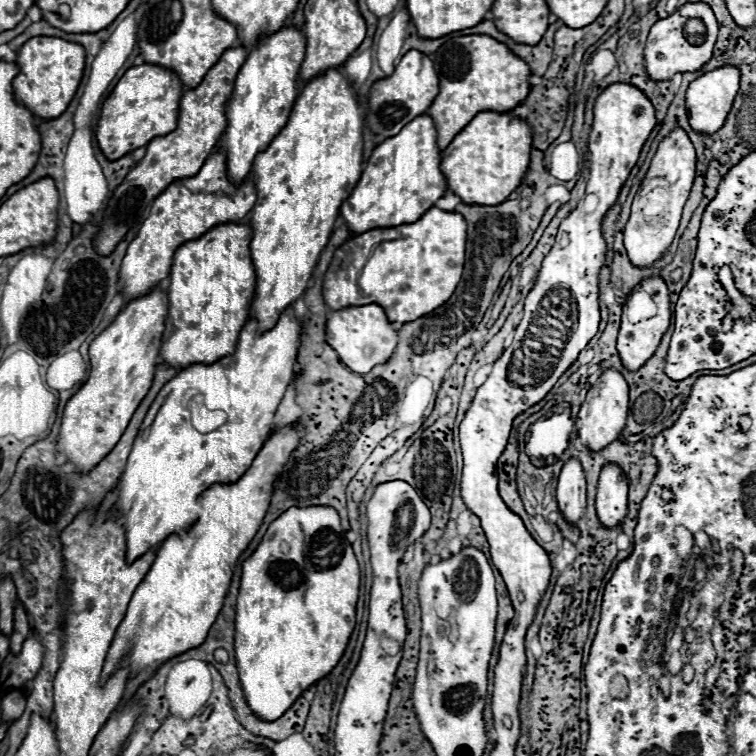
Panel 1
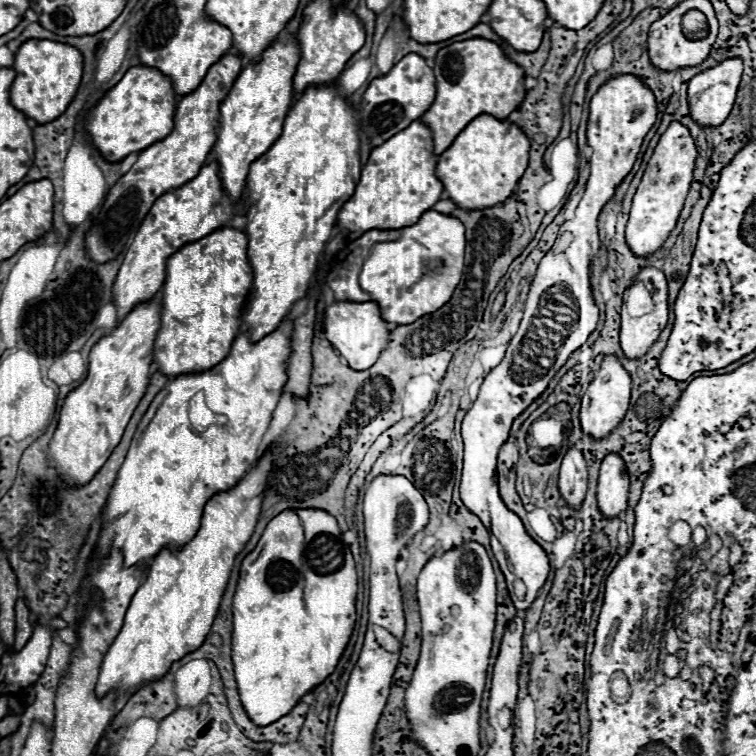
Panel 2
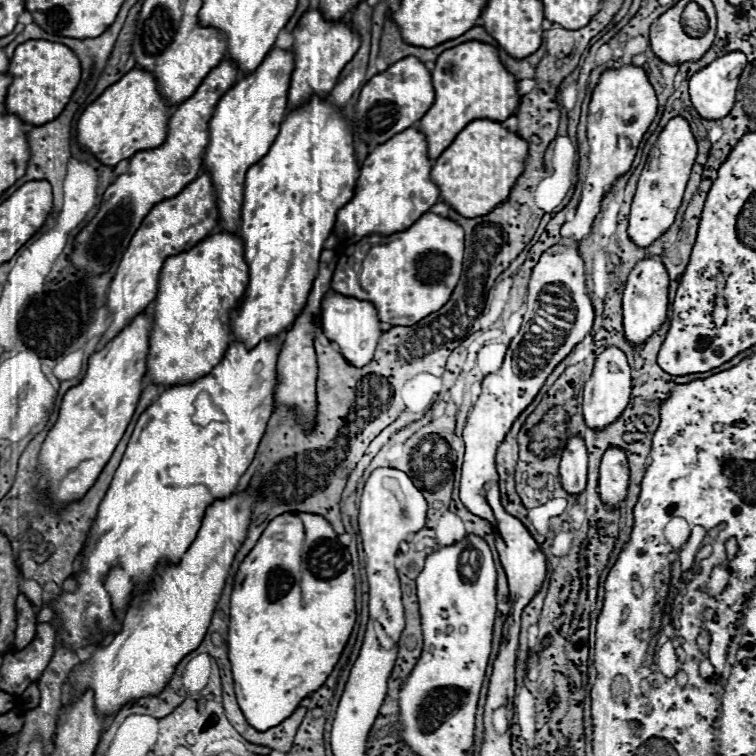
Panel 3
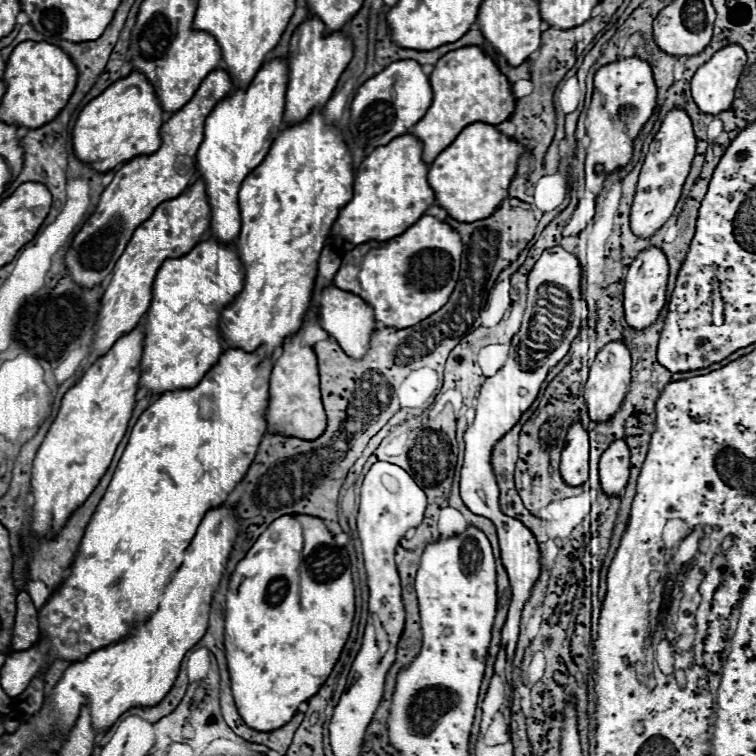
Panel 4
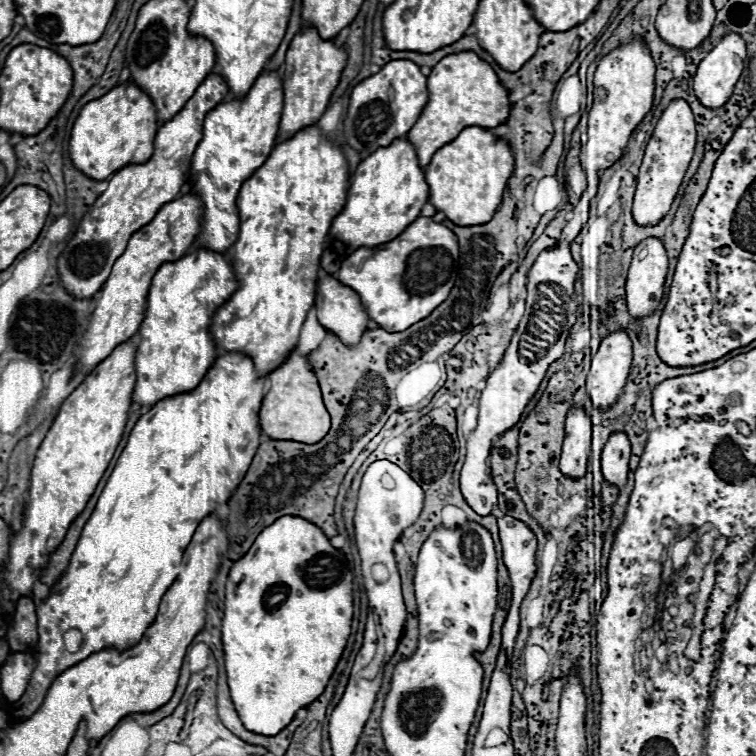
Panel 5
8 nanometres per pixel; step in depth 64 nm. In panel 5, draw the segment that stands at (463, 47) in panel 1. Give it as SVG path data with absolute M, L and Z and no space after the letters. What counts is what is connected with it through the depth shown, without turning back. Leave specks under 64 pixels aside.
M470 50L448 54L446 58L442 58L428 76L428 92L430 100L426 108L422 110L412 130L406 134L406 140L410 140L416 148L420 166L428 166L436 150L452 142L464 128L494 128L498 124L504 124L512 108L508 100L508 90L496 76L494 68Z

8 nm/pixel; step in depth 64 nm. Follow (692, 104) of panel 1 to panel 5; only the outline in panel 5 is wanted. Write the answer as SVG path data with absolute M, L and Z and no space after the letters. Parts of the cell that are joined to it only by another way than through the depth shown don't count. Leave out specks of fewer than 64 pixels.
M738 34L724 36L720 40L720 44L698 64L698 70L694 74L694 94L700 100L700 104L704 108L712 108L712 110L724 106L732 96L732 90L744 70L744 64L746 64L744 40Z

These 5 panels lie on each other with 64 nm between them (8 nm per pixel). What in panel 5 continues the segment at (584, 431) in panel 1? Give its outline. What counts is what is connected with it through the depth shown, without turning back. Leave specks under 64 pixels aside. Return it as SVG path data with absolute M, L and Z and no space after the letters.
M614 332L606 336L592 358L592 368L586 380L586 392L592 406L598 410L610 410L624 386L632 364L632 342L626 332Z

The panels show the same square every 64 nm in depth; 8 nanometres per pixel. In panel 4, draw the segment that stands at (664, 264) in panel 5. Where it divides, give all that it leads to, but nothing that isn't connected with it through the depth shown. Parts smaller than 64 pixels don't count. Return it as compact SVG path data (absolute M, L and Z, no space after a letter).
M652 246L652 248L640 252L636 256L636 260L630 264L630 270L626 276L628 286L624 290L624 314L626 314L626 322L632 330L642 332L658 320L658 316L666 304L666 282L668 282L668 262L666 262L666 256L662 254L662 250Z

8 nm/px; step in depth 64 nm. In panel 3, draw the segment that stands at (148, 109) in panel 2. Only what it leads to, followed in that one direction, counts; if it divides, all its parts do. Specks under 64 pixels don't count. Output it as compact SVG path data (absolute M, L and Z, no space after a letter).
M132 68L82 112L78 120L78 144L86 152L90 150L102 164L116 166L138 150L156 148L166 140L170 110L172 106L160 94L156 78L146 70Z

